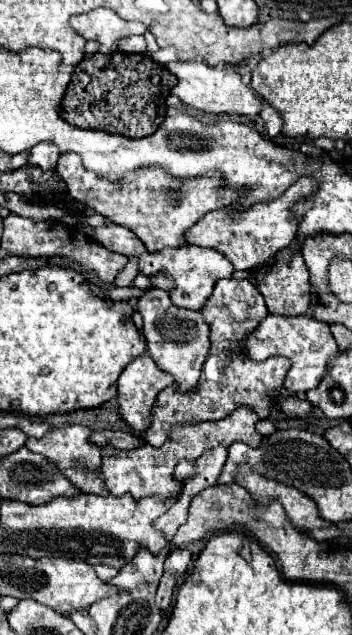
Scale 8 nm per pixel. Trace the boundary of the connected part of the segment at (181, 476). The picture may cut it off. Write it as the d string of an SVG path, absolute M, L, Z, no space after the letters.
M181 460L174 470L174 476L183 483L195 471L195 461Z

